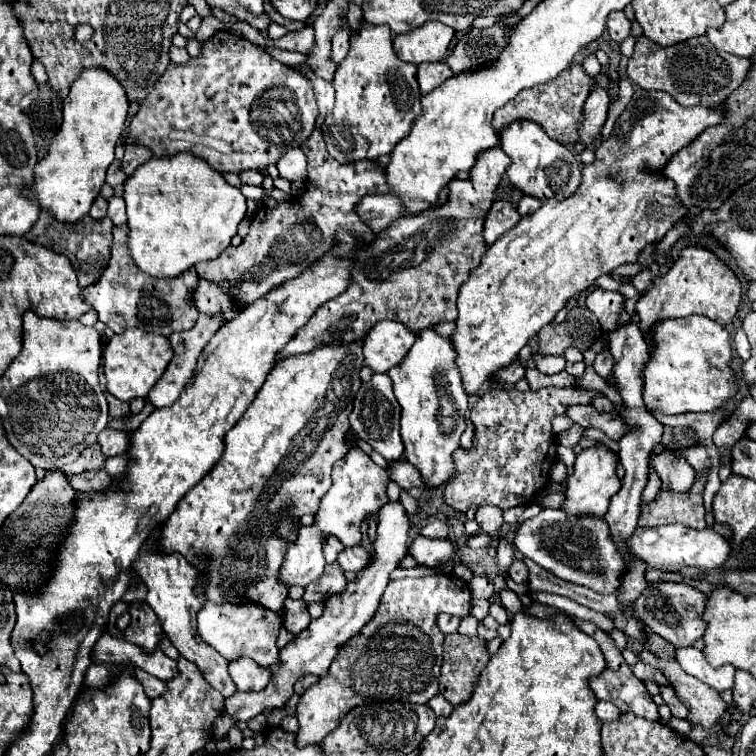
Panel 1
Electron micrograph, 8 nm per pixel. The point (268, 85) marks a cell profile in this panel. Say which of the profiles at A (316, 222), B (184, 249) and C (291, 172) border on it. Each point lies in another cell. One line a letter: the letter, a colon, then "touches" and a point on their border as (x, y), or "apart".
A: touches (315, 102)
B: touches (191, 154)
C: touches (285, 153)

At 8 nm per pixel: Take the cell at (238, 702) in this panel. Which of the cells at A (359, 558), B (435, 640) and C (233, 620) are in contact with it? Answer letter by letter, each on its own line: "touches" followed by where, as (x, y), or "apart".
A: touches (368, 564)
B: touches (357, 633)
C: touches (277, 661)

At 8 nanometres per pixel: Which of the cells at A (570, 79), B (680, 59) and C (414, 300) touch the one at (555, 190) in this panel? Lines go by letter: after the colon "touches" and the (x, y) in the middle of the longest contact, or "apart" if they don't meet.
A: touches (543, 130)
B: apart
C: touches (509, 158)

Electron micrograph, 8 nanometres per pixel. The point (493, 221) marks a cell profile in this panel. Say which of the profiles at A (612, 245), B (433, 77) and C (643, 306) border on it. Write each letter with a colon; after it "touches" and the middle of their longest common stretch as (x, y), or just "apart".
A: touches (506, 232)
B: apart
C: apart

